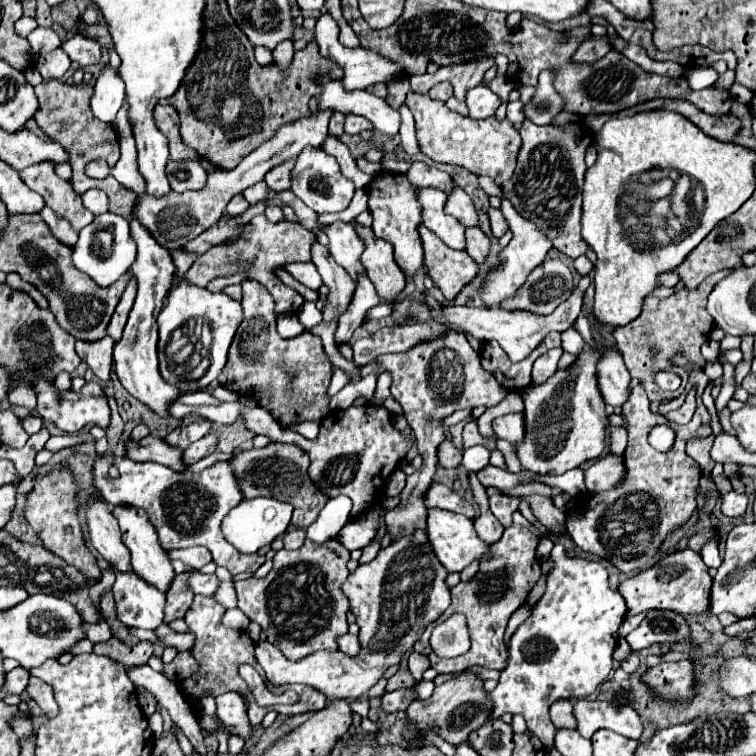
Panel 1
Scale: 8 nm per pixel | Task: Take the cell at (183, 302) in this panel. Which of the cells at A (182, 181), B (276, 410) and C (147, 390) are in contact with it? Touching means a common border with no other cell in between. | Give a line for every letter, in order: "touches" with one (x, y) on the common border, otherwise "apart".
A: apart
B: touches (232, 340)
C: touches (157, 344)

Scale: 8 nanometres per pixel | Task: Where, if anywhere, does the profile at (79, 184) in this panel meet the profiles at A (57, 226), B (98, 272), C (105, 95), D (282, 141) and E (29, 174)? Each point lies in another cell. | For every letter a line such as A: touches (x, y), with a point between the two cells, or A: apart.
A: apart
B: touches (117, 213)
C: touches (93, 112)
D: touches (134, 203)
E: touches (73, 189)

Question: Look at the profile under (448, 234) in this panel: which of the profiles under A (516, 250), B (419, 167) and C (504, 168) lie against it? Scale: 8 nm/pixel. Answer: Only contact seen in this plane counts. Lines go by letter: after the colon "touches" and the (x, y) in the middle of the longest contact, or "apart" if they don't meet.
A: apart
B: touches (431, 187)
C: apart

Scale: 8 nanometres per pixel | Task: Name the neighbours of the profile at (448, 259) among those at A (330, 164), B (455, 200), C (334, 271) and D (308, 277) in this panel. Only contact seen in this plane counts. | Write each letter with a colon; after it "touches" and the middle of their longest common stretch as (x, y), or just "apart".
A: apart
B: apart
C: apart
D: apart

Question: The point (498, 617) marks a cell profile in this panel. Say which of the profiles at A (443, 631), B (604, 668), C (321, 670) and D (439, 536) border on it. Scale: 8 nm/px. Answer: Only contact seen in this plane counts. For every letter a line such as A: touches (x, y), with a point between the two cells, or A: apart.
A: touches (440, 623)
B: touches (507, 661)
C: touches (436, 619)
D: touches (486, 553)

